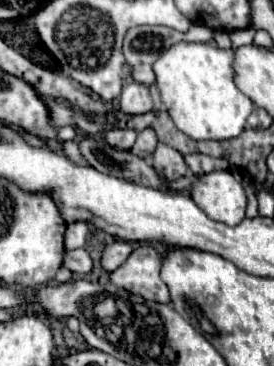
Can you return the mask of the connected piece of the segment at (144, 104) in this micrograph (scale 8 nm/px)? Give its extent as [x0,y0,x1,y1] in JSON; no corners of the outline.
[119,82,153,114]

